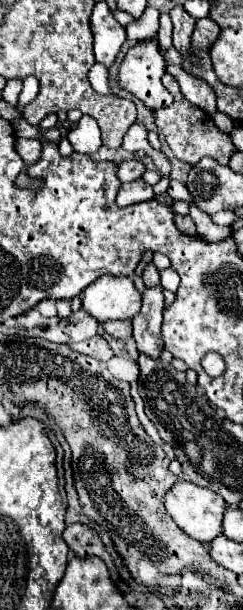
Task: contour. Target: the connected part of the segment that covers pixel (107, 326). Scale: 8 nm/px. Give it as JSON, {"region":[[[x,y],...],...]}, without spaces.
{"region":[[[108,320],[108,322],[102,324],[102,328],[104,328],[110,336],[120,338],[120,340],[132,336],[132,332],[130,332],[130,328],[132,328],[132,320]]]}

